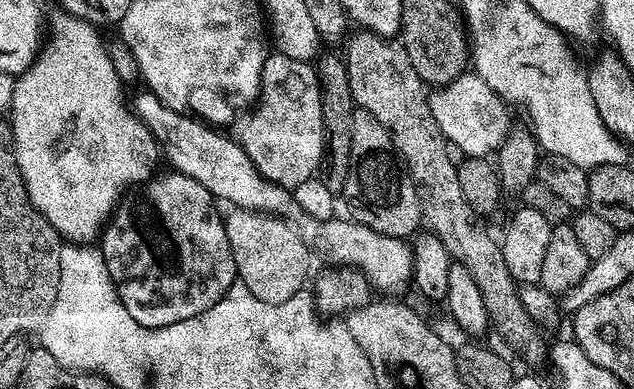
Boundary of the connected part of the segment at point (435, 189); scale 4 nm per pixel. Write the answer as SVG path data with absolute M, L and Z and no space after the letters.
M357 31L357 34L353 38L351 37L348 38L348 41L350 40L349 50L344 50L343 53L347 75L349 76L351 95L360 108L366 109L371 115L375 115L375 119L379 119L379 123L383 123L383 127L391 135L399 155L405 160L405 166L409 168L411 179L417 185L417 194L421 204L421 221L424 228L428 232L434 233L441 240L443 247L447 247L449 257L456 264L467 267L467 271L471 271L479 291L483 294L483 303L487 303L489 320L495 333L497 329L498 335L523 360L530 361L533 365L539 364L544 357L546 360L547 345L545 349L545 341L541 338L541 329L533 322L534 314L520 301L518 282L513 280L511 271L503 259L503 251L498 238L493 238L485 230L484 223L486 222L465 202L463 190L459 183L459 175L457 174L458 162L453 161L452 155L449 154L451 145L447 140L447 133L444 129L441 129L439 123L435 121L435 116L431 113L426 86L419 75L415 73L411 60L407 57L407 51L404 50L400 40L392 37L380 37L374 33L364 31Z

